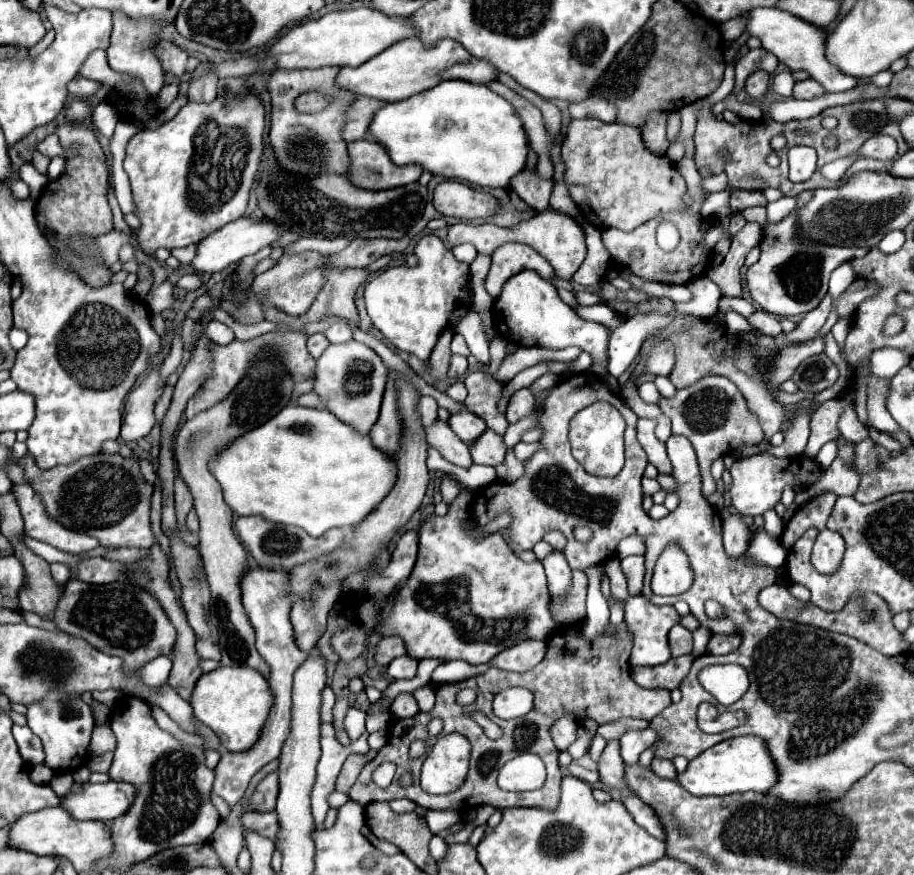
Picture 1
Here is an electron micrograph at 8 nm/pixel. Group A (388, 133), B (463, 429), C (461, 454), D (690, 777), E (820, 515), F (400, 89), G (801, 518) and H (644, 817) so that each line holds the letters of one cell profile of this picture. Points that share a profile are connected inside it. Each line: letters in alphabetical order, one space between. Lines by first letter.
A
B
C
D
E G
F
H

